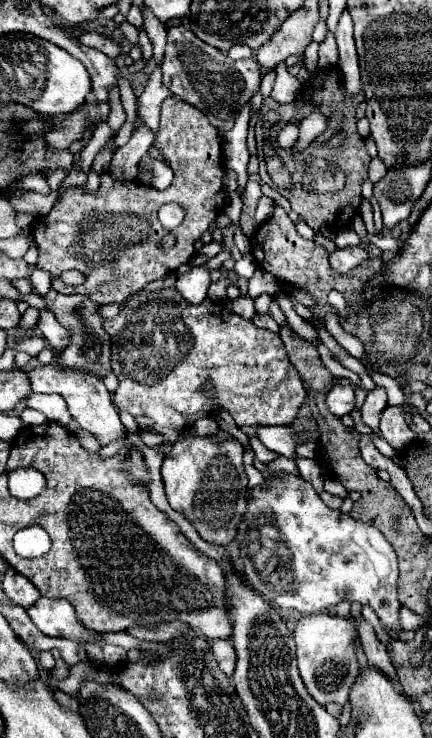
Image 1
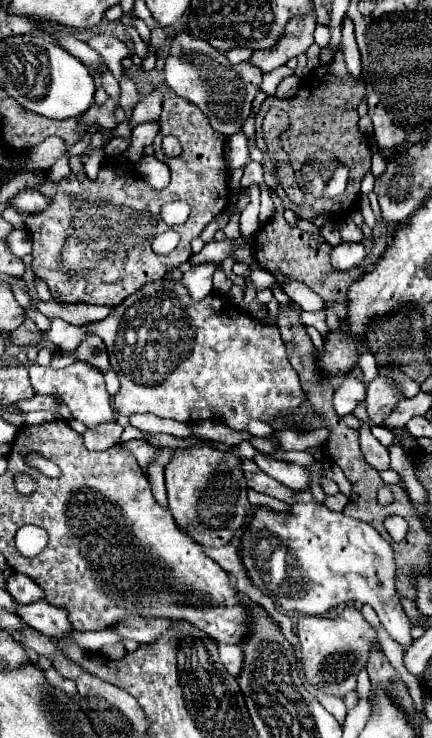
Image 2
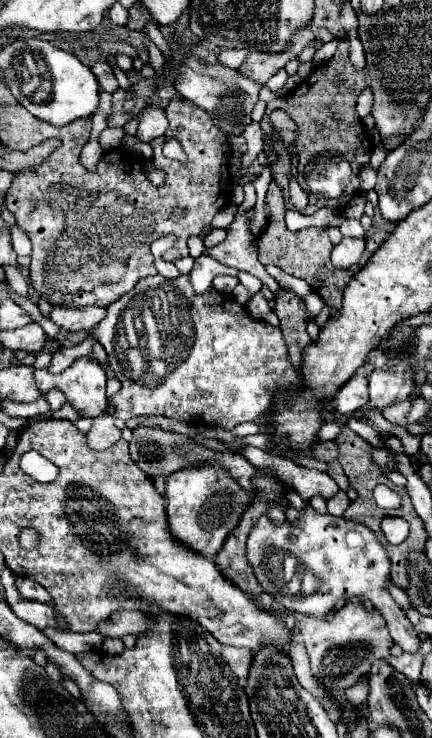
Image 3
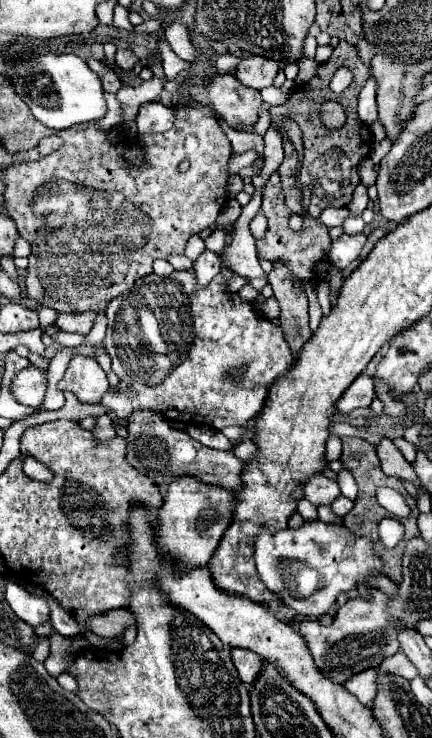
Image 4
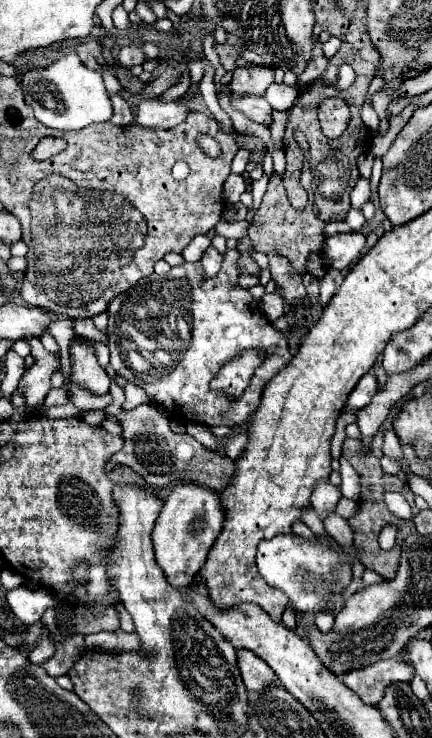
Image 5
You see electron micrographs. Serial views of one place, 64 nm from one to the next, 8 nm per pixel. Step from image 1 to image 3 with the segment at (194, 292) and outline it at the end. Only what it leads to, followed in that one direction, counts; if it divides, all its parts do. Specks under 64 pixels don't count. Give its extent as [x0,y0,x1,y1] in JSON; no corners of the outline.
[190,254,239,294]

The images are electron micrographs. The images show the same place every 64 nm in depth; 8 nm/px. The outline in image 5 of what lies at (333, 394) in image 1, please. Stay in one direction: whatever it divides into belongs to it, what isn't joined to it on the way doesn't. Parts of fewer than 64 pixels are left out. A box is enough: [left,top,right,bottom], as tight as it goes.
[348,374,380,410]

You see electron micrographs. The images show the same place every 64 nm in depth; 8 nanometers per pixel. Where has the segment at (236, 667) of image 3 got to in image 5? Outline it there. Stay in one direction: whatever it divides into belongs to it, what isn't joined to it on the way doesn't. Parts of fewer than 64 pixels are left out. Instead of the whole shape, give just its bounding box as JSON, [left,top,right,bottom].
[238,650,280,692]

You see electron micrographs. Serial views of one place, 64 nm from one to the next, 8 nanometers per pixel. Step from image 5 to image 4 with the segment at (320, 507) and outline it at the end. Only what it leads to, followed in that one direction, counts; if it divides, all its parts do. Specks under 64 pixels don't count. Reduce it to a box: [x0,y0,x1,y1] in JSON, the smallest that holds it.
[304,474,340,506]

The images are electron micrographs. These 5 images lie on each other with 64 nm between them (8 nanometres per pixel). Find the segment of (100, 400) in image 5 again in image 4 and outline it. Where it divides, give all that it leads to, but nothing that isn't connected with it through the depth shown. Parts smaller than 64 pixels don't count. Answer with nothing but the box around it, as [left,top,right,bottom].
[100,266,294,430]

